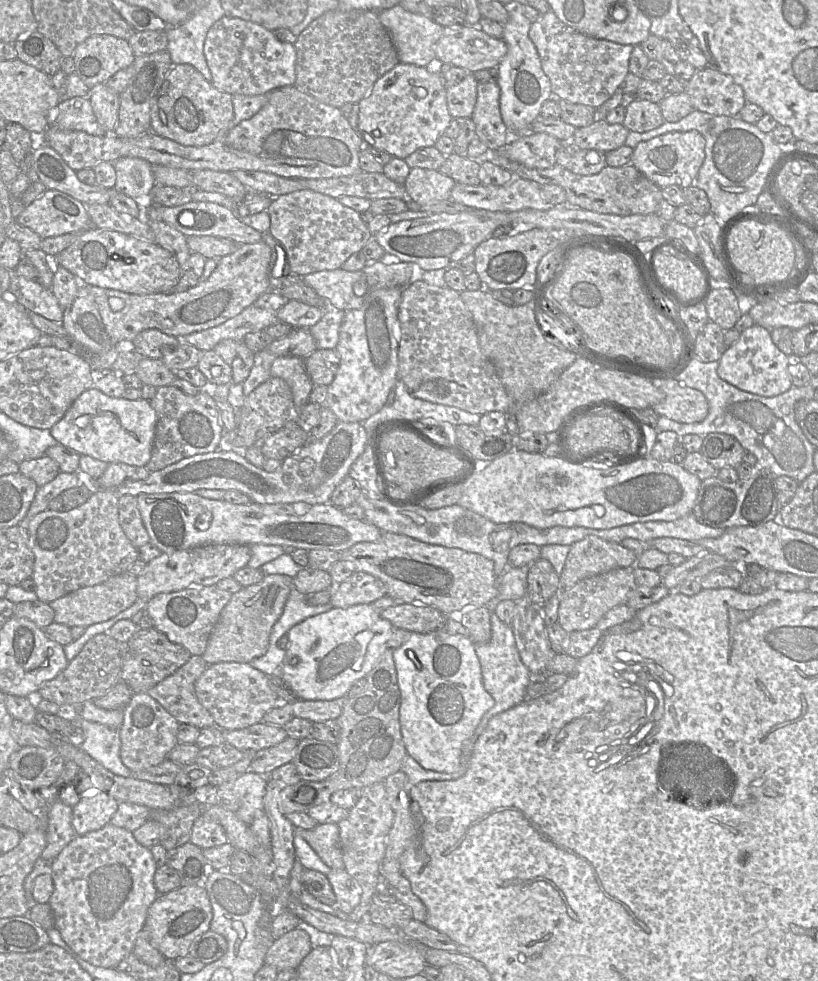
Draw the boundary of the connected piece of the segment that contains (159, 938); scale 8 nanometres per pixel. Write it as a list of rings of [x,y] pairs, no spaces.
[[[203,884],[180,886],[157,896],[148,909],[144,931],[154,948],[166,959],[175,960],[188,955],[194,939],[208,931],[211,919],[212,906]]]

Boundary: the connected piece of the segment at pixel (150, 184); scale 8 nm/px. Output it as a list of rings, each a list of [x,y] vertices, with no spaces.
[[[122,157],[113,162],[116,172],[115,189],[133,198],[145,211],[151,204],[150,194],[153,190],[155,178],[153,165],[148,161],[136,157]]]

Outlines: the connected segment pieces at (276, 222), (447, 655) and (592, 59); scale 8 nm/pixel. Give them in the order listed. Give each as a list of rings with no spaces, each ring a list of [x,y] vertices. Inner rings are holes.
[[[309,189],[272,197],[267,212],[271,219],[269,232],[284,247],[291,272],[299,276],[341,268],[352,254],[361,251],[373,238],[368,224],[362,220],[358,211],[343,205],[336,198]]]
[[[439,629],[437,631],[428,633],[412,632],[409,638],[401,646],[394,650],[393,658],[396,666],[397,681],[401,692],[401,704],[399,710],[401,735],[407,754],[427,770],[445,773],[454,773],[462,770],[465,772],[473,746],[477,738],[482,734],[481,732],[476,735],[476,728],[483,715],[495,704],[492,696],[484,688],[481,666],[474,648],[474,642],[469,636],[464,636],[461,634],[450,634],[444,629]]]
[[[552,11],[532,22],[529,38],[539,54],[541,67],[551,83],[552,96],[597,109],[620,87],[629,73],[632,45],[597,39],[563,23]]]

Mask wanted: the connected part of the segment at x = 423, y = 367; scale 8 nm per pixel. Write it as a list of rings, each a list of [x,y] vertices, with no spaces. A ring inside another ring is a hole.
[[[422,279],[410,282],[402,290],[398,322],[398,379],[404,382],[412,396],[481,416],[491,411],[511,415],[511,399],[494,365],[480,348],[475,323],[459,292],[449,287],[430,285]]]

